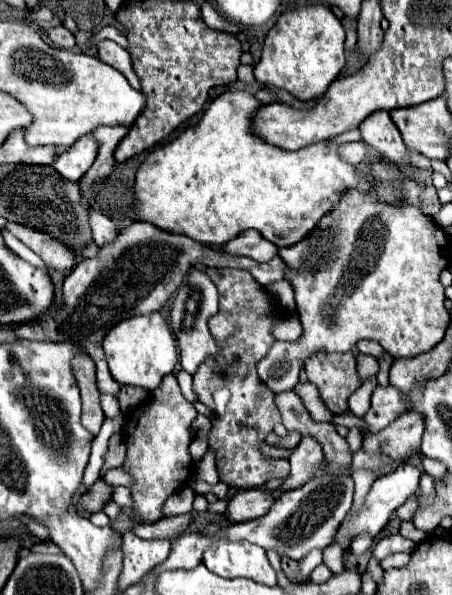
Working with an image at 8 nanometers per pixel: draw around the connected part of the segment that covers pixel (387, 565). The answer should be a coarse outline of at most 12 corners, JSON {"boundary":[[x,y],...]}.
{"boundary":[[408,553],[386,557],[380,565],[384,571],[392,567],[404,567]]}

